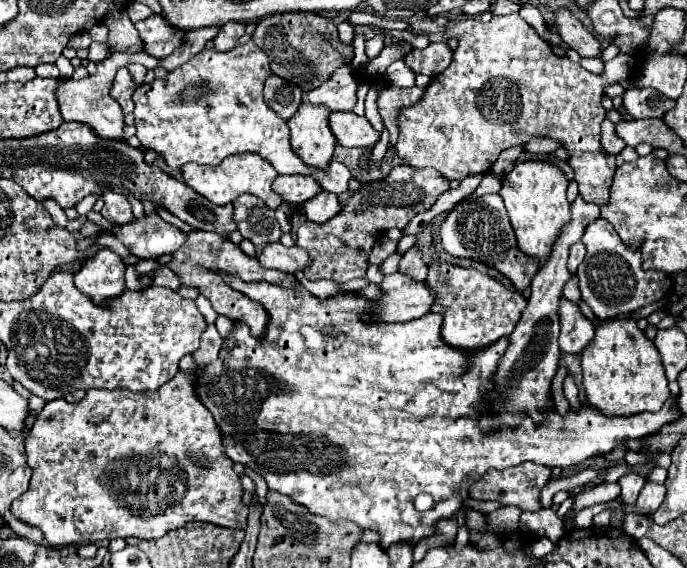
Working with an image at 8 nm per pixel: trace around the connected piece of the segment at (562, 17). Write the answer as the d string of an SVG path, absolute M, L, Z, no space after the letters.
M560 9L556 13L554 27L564 39L564 43L568 43L576 53L580 53L580 57L602 57L600 41L590 35L568 9Z

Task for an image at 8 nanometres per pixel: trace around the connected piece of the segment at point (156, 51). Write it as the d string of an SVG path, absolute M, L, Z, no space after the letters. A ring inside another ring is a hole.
M152 15L144 21L138 21L136 29L142 37L142 51L156 59L168 57L174 49L178 49L178 45L182 45L184 39L184 31L176 31L160 15Z

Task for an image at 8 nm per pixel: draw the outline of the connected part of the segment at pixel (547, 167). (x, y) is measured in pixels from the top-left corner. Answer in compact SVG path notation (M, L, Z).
M544 161L518 163L512 173L502 179L502 199L516 235L518 249L544 265L552 253L554 241L558 239L564 225L570 223L570 203L566 199L568 179L564 173Z

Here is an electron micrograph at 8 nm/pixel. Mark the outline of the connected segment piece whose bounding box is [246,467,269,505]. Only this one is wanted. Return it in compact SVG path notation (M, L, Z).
M246 467L246 475L250 475L252 477L252 481L256 483L256 495L260 503L263 505L266 501L266 496L268 494L268 485L266 481L264 481L264 477L260 477L260 475L256 475L250 467Z

